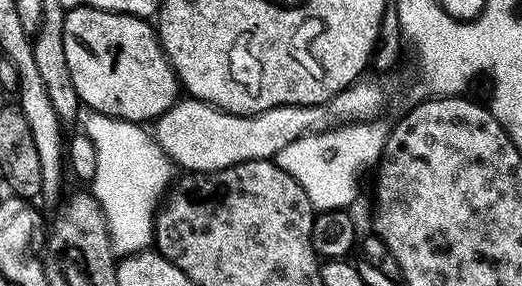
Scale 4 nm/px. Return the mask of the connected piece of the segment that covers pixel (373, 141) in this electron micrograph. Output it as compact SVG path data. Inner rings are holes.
M370 119L368 121L351 121L348 123L338 124L332 129L324 129L322 133L305 133L299 139L295 139L291 143L287 143L287 147L283 147L283 151L279 151L276 155L276 162L279 167L283 167L283 171L287 171L287 175L291 175L291 179L295 179L299 183L299 187L303 187L303 191L307 191L307 199L311 199L314 210L324 211L327 209L343 209L348 210L349 204L357 197L357 180L361 177L361 172L365 168L376 166L381 160L381 152L385 150L385 141L389 138L390 126L384 125L381 119Z

